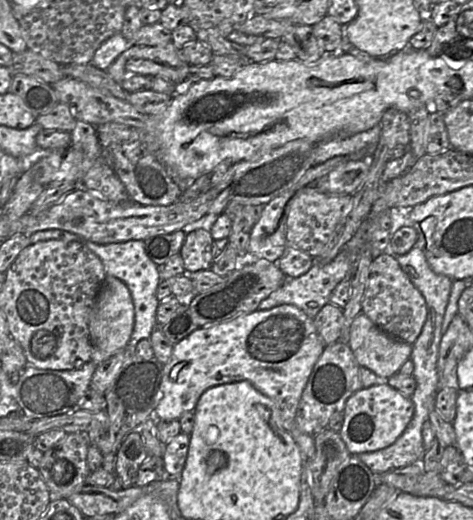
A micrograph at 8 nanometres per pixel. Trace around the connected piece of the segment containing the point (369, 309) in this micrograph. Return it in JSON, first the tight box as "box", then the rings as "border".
{"box":[362,253,427,345],"border":[[[388,253],[374,258],[362,300],[362,312],[389,336],[413,345],[427,318],[427,304],[397,260]]]}

